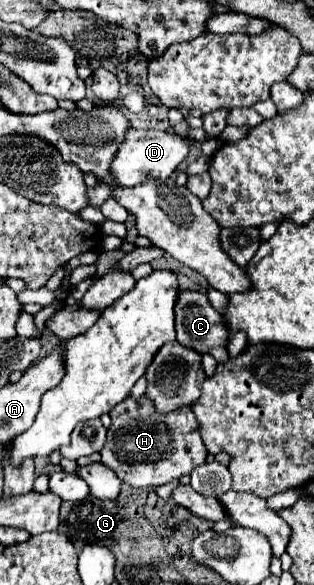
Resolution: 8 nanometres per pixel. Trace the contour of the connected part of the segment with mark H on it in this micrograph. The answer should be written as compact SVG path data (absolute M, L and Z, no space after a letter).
M129 395L109 413L109 417L111 427L107 431L105 447L101 449L101 461L131 487L155 489L189 475L207 459L207 449L199 433L199 421L191 407L179 409L179 413L161 415L151 401L147 401L147 395L141 395L139 399Z

